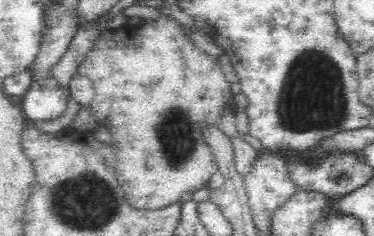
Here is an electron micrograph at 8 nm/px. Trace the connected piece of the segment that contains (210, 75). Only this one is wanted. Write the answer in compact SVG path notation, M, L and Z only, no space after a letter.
M160 18L148 22L144 28L122 26L116 34L108 34L100 40L100 50L88 54L80 64L78 74L92 80L96 96L92 100L92 112L96 120L112 132L112 146L116 148L116 174L126 202L144 212L156 212L178 204L188 190L200 190L210 182L210 176L218 170L214 154L200 136L200 128L206 122L216 122L222 104L234 104L232 84L224 78L220 64L208 54L196 50L188 38L182 36L180 24L172 18Z

